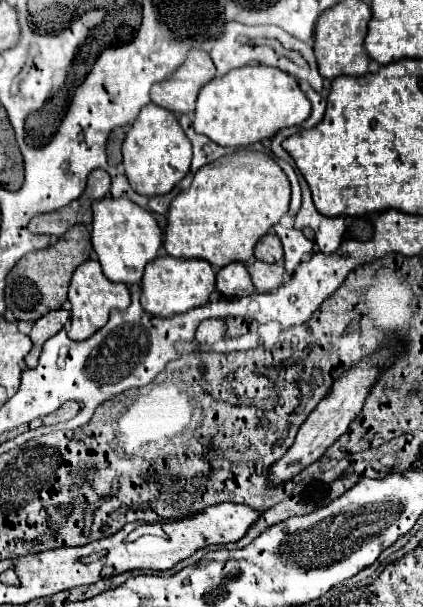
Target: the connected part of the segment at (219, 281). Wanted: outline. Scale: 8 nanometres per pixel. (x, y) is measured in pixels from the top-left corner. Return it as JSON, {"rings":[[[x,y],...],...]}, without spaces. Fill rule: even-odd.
{"rings":[[[230,263],[230,265],[222,267],[216,275],[216,289],[228,299],[252,295],[254,285],[252,285],[252,279],[246,271],[246,265],[244,263]]]}

